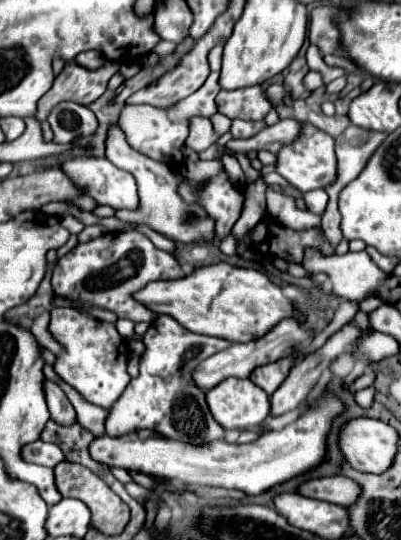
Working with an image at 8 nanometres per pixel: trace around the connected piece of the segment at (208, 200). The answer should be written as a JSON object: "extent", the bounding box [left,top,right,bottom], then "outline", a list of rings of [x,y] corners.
{"extent":[180,173,244,239],"outline":[[[226,173],[212,177],[206,187],[200,187],[200,195],[194,195],[188,185],[180,187],[180,195],[184,201],[200,201],[200,205],[206,207],[206,213],[216,221],[216,233],[220,239],[230,233],[232,225],[240,217],[244,201],[244,189],[234,187]]]}

